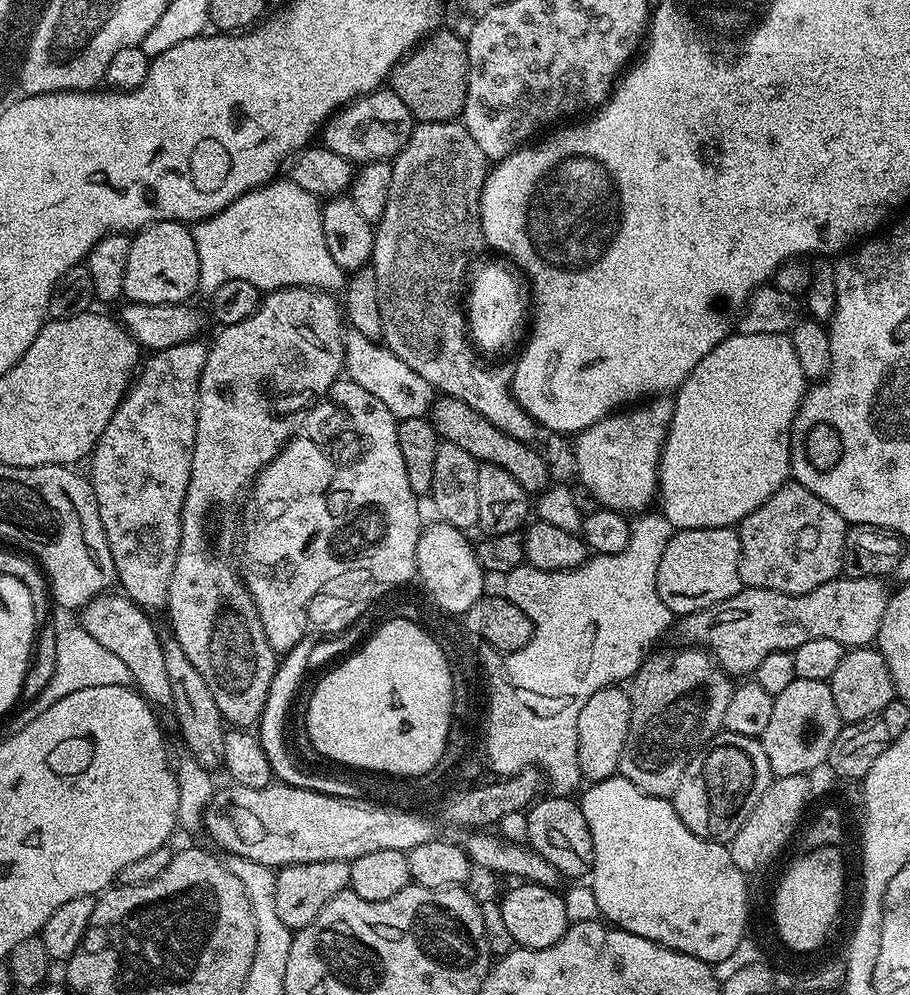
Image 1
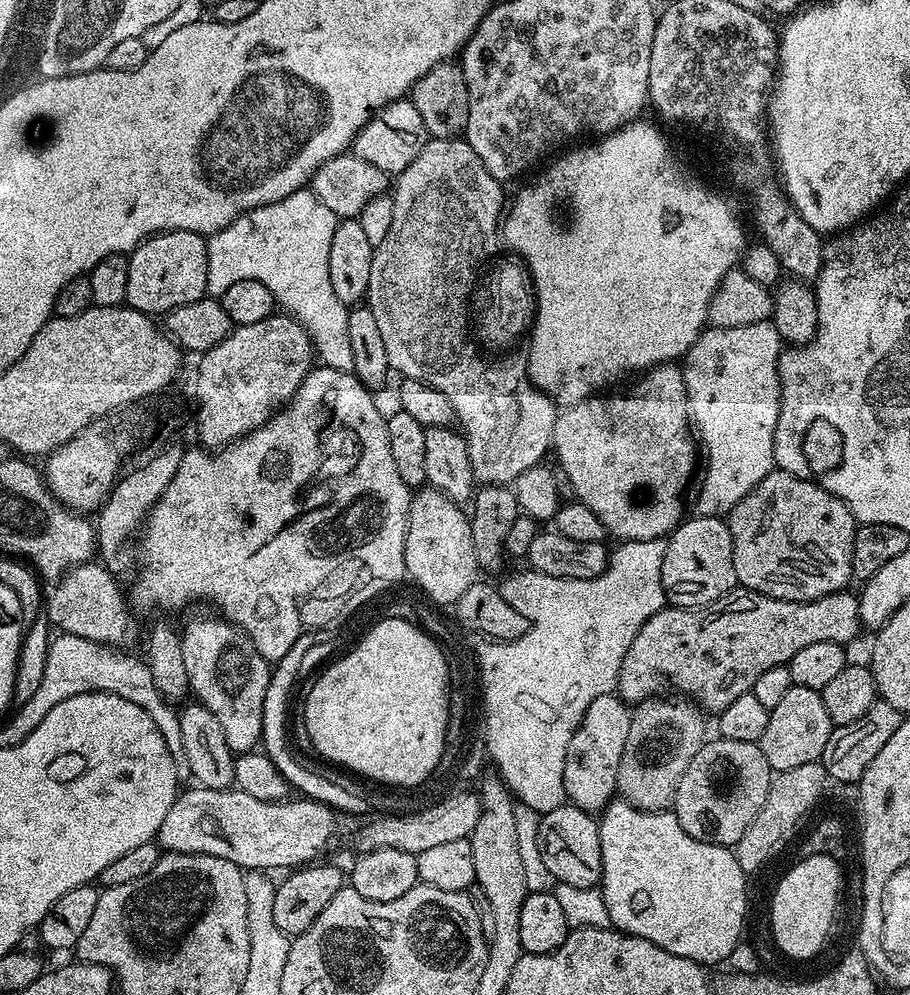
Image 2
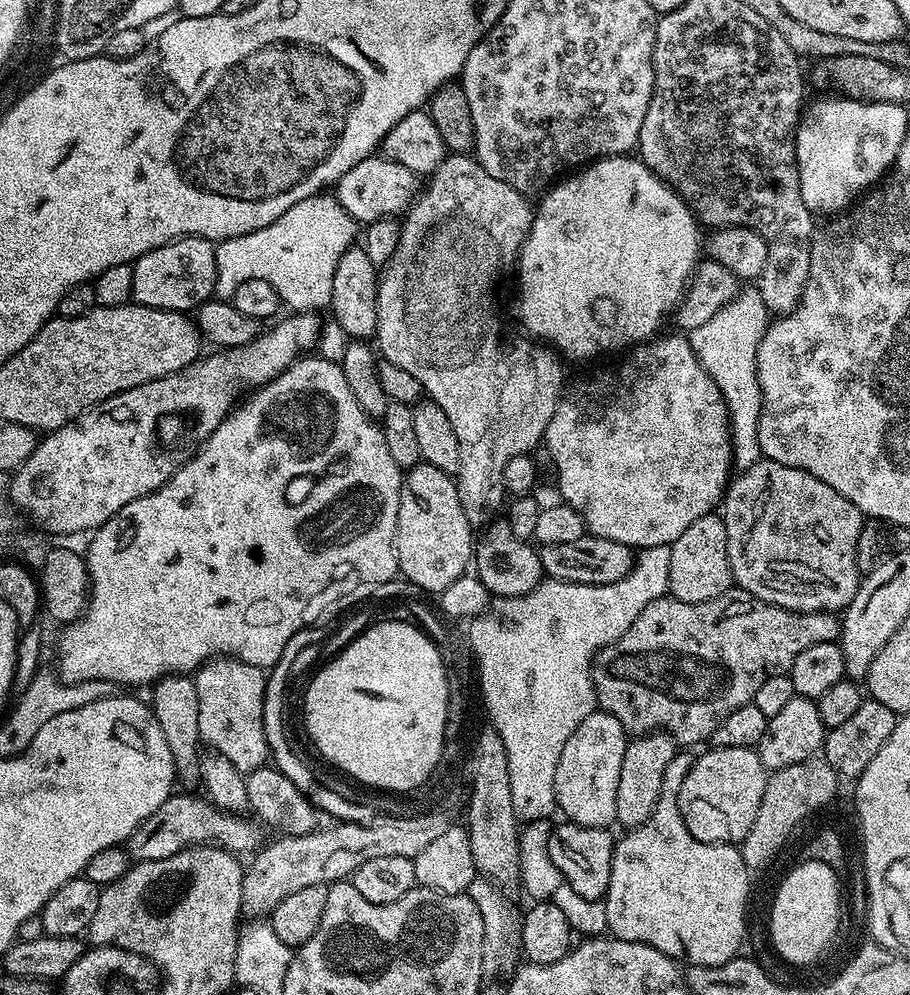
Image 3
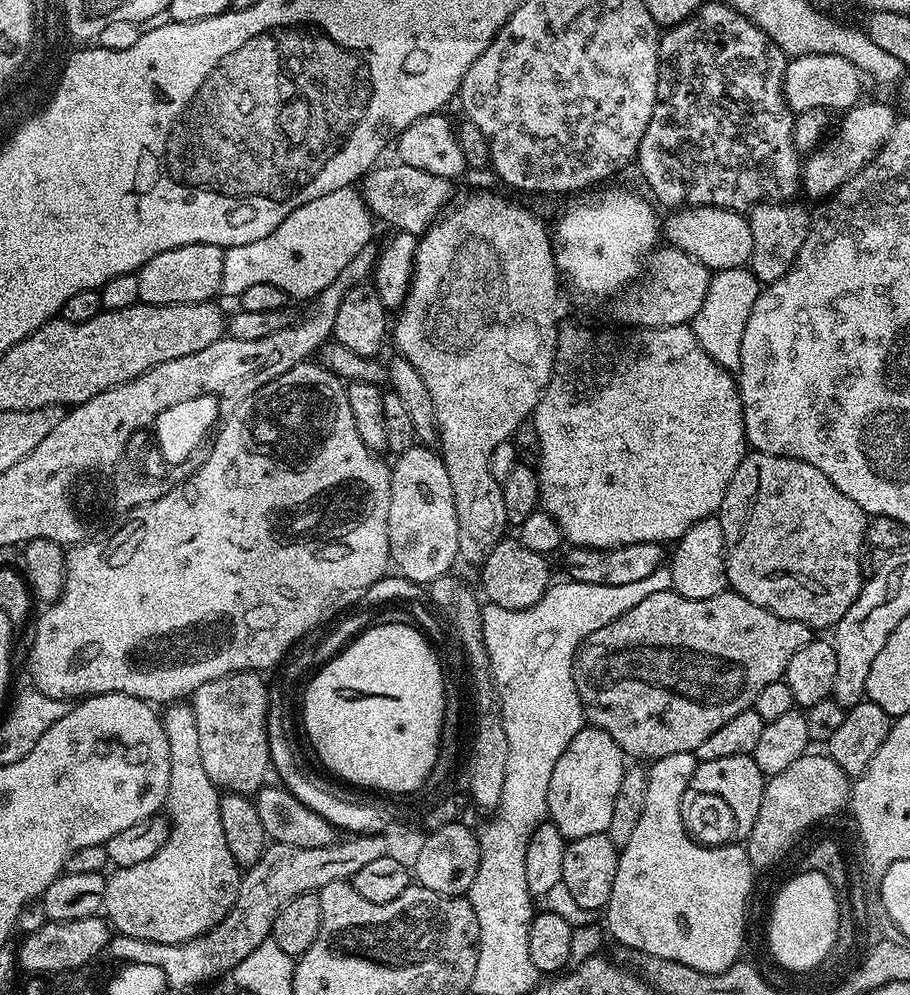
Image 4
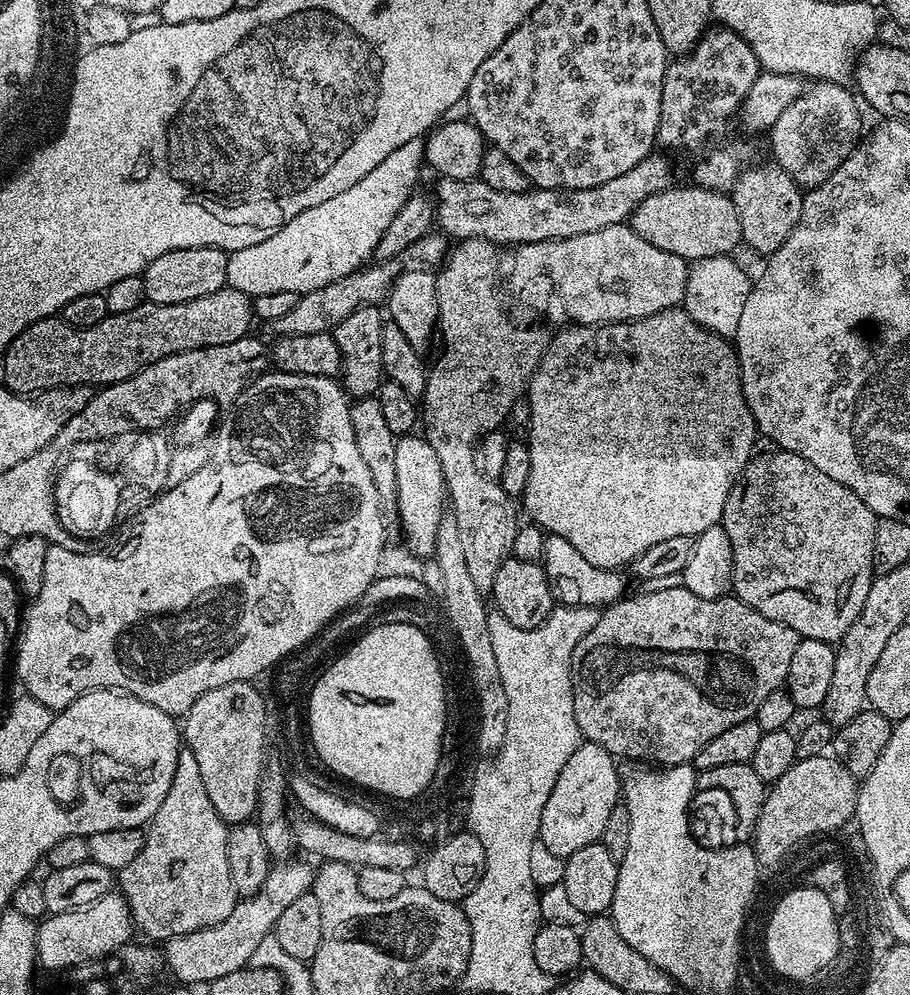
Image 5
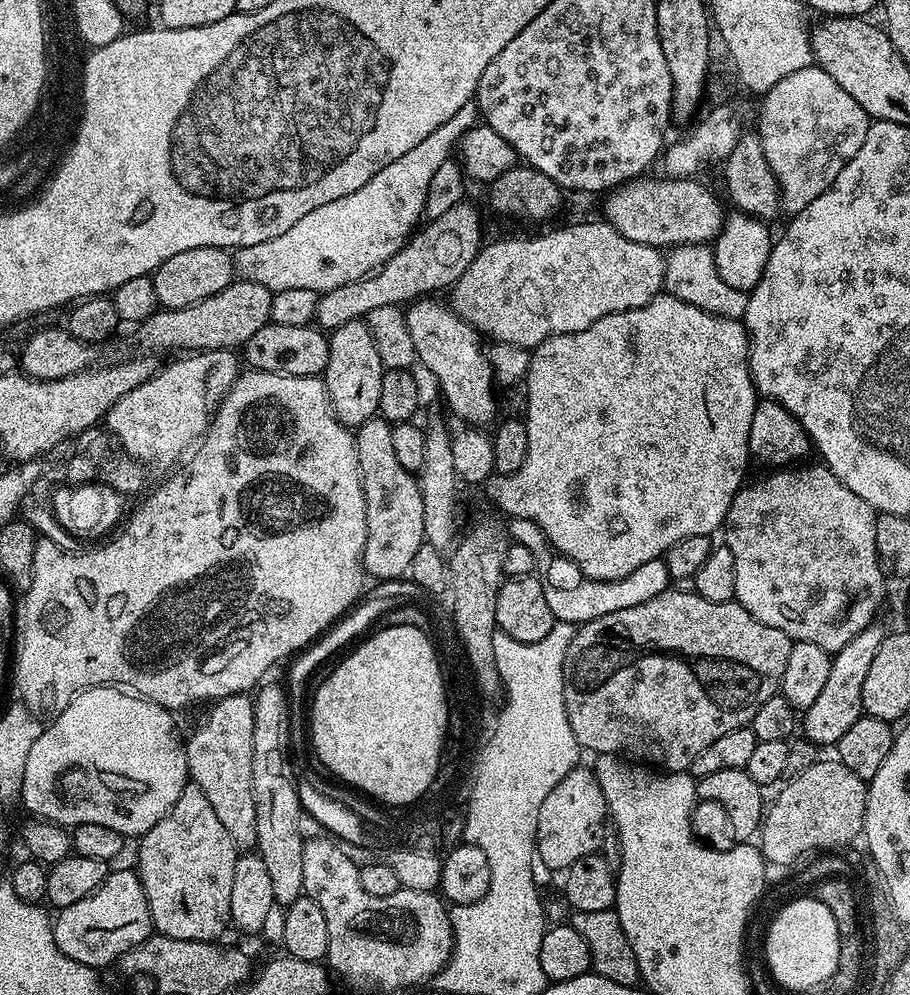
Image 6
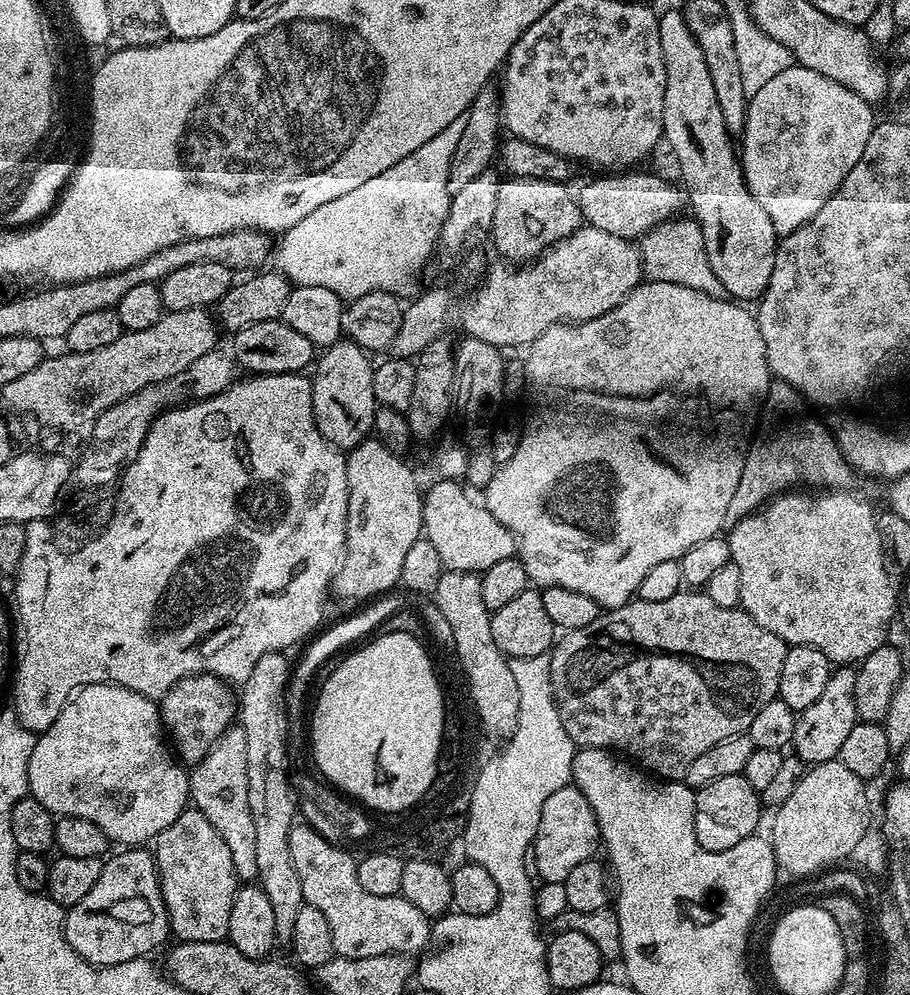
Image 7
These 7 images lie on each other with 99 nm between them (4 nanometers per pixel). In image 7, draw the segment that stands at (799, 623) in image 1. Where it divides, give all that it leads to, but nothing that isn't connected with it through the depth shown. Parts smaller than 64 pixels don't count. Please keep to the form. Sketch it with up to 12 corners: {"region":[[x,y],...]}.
{"region":[[700,590],[548,656],[566,734],[661,781],[747,732],[789,645]]}

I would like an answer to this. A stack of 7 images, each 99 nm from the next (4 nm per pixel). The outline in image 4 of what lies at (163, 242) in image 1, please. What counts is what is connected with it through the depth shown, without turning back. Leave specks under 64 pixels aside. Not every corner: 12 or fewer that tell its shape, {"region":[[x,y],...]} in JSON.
{"region":[[178,246],[136,273],[139,303],[212,300],[224,249]]}

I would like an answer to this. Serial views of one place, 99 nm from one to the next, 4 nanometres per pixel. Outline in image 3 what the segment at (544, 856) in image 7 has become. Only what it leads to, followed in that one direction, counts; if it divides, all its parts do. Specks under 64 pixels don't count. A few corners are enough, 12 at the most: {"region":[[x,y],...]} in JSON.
{"region":[[595,711],[562,746],[554,770],[559,815],[616,824],[618,774],[630,743]]}

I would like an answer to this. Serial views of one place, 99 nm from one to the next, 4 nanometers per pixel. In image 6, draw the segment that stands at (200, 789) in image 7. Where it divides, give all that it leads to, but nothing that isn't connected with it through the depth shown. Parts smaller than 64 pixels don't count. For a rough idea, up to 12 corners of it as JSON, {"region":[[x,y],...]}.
{"region":[[215,701],[186,740],[191,783],[256,846],[254,706]]}

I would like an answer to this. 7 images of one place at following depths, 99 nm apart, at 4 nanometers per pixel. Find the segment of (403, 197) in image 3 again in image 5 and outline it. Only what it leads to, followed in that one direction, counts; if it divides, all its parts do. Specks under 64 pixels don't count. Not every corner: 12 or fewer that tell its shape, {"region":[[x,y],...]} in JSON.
{"region":[[653,154],[589,188],[494,190],[441,179],[435,223],[457,241],[561,240],[625,223],[673,187]]}

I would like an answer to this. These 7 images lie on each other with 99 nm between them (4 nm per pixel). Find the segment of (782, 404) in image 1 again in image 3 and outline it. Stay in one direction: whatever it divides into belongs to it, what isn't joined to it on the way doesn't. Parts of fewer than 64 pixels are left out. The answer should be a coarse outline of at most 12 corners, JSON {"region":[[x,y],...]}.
{"region":[[755,286],[691,329],[728,407],[737,469],[761,459],[758,346],[770,313]]}

